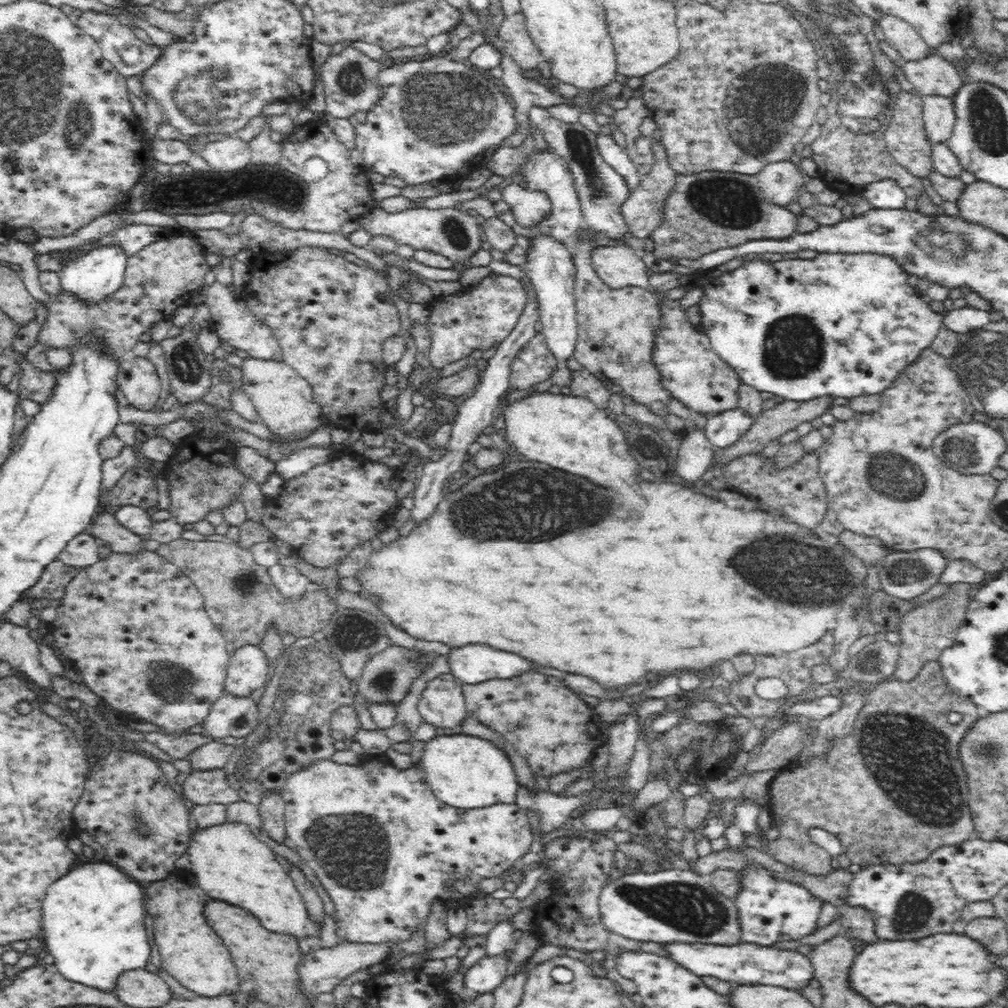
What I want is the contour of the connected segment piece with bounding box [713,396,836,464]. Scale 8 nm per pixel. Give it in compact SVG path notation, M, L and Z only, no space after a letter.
M822 396L819 399L804 401L798 403L792 400L785 400L778 404L771 404L770 409L762 411L755 419L753 419L750 430L743 434L736 444L729 446L725 449L714 449L715 454L713 456L713 462L726 462L729 463L736 457L751 455L759 453L763 448L772 442L772 440L779 439L786 432L795 431L798 428L798 424L802 422L812 422L814 418L822 416L825 412L828 412L828 408L832 406L832 402L836 400L836 396Z

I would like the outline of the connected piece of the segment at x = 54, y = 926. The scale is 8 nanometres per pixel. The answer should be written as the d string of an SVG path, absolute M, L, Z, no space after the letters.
M98 856L97 861L68 871L64 880L58 880L48 888L42 907L43 947L54 957L53 964L66 980L93 990L114 993L119 988L118 978L128 971L144 970L150 962L150 938L146 932L144 906L145 892L136 880Z

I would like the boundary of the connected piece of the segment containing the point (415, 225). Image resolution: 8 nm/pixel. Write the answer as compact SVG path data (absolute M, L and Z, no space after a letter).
M424 206L395 213L386 212L378 207L359 220L359 224L372 236L390 237L396 244L408 244L415 251L434 252L447 257L454 264L466 263L471 255L481 248L483 240L481 220L455 207L431 209Z

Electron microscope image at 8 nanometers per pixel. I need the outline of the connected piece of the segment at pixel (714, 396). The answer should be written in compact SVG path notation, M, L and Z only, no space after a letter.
M665 296L660 299L660 324L653 329L652 362L660 373L660 386L669 393L670 399L675 398L678 402L682 402L686 408L693 410L693 415L698 412L708 414L706 417L709 418L712 414L719 415L721 412L732 411L739 407L741 378L718 356L717 352L714 352L706 330L701 328L700 324L692 325L686 318L680 299L670 300Z

